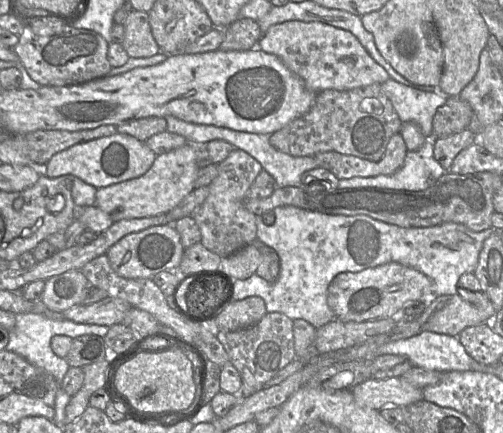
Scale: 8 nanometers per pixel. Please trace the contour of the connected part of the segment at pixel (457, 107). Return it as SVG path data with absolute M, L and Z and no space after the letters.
M449 96L434 114L432 134L435 138L447 137L471 127L472 121L473 109L470 104L459 96Z

